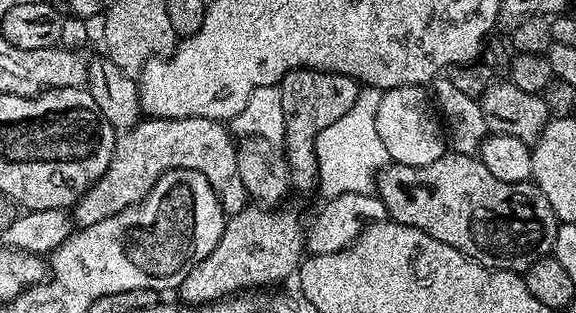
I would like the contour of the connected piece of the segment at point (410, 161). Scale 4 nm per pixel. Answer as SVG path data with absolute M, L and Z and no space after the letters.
M419 84L393 87L380 98L375 125L378 137L386 146L388 158L392 163L421 167L433 164L447 154L448 143L445 134L440 134L437 121L430 115L432 103L425 91L427 90Z

